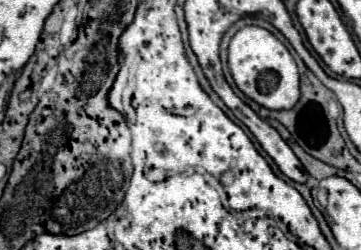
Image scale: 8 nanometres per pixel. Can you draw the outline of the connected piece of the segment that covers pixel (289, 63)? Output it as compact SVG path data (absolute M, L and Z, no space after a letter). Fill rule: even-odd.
M244 26L228 46L228 68L236 86L256 104L268 110L290 110L300 98L300 76L288 48L260 26Z

